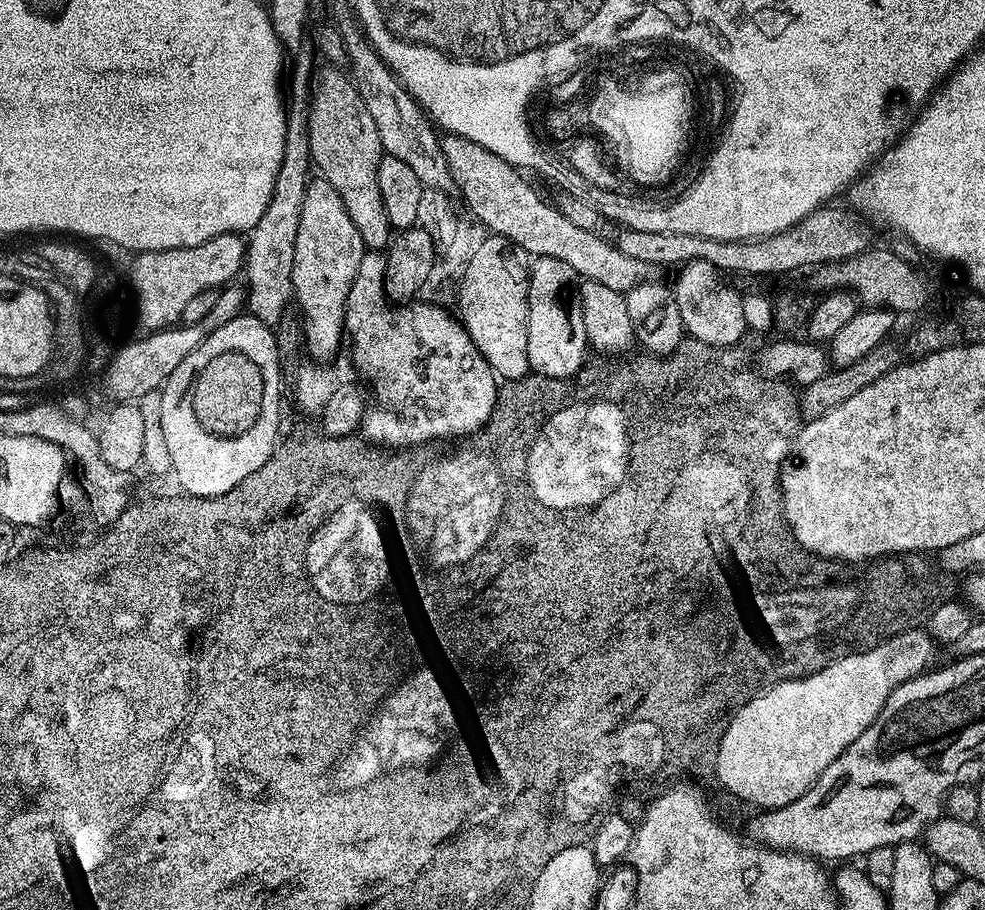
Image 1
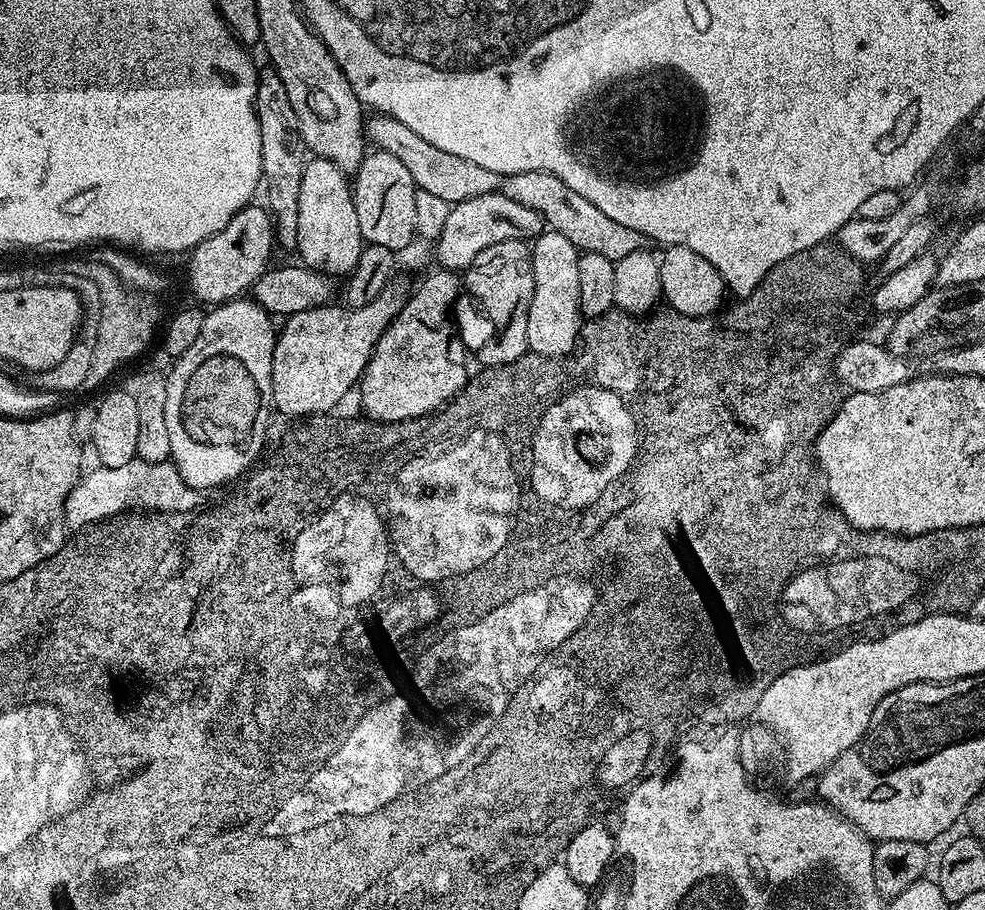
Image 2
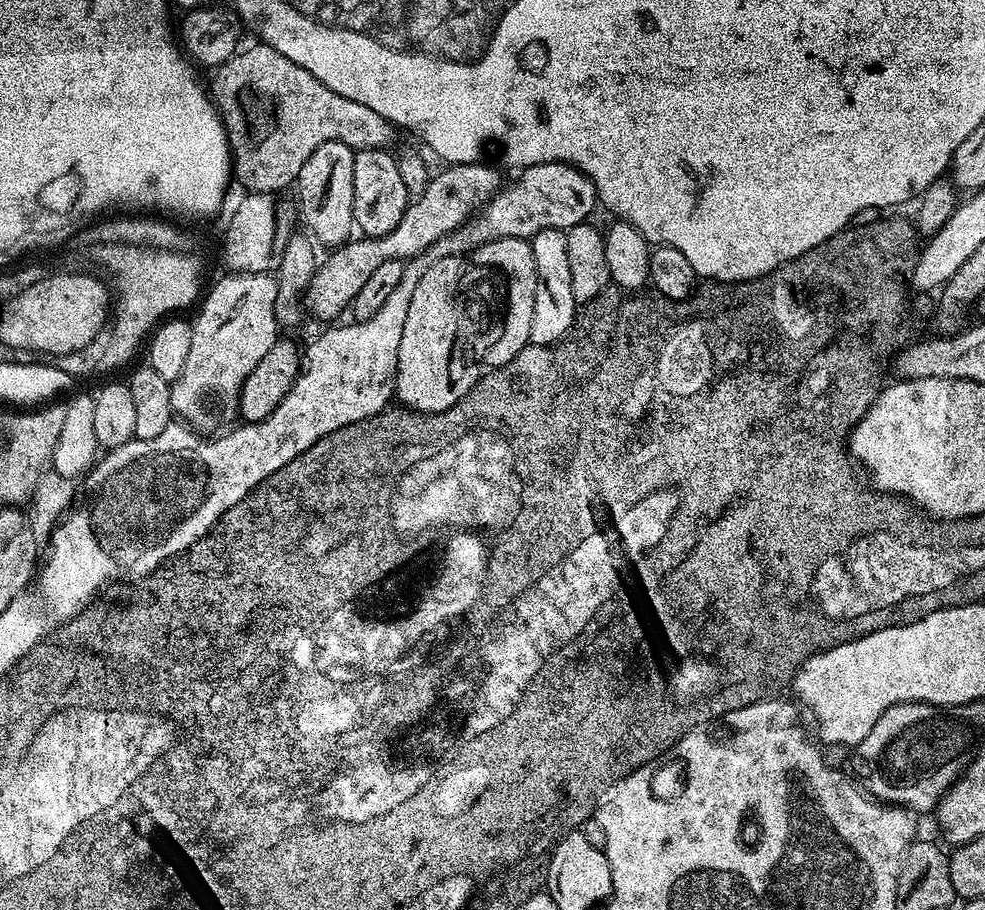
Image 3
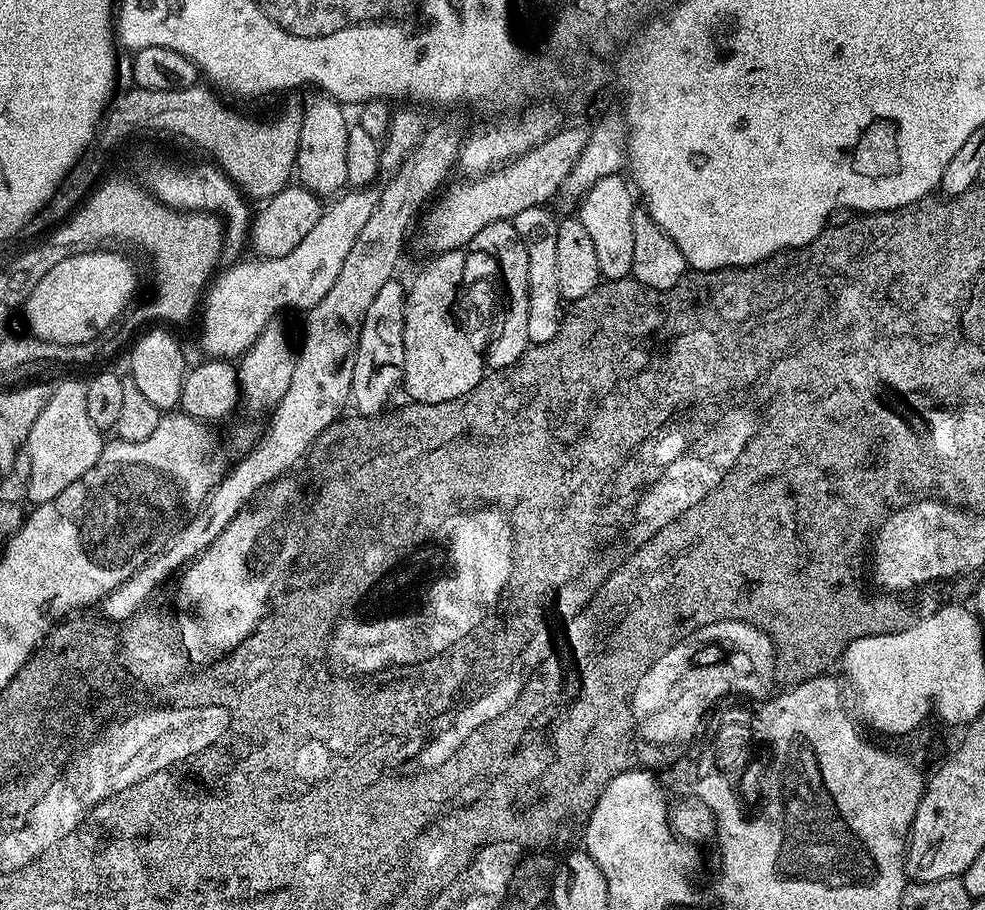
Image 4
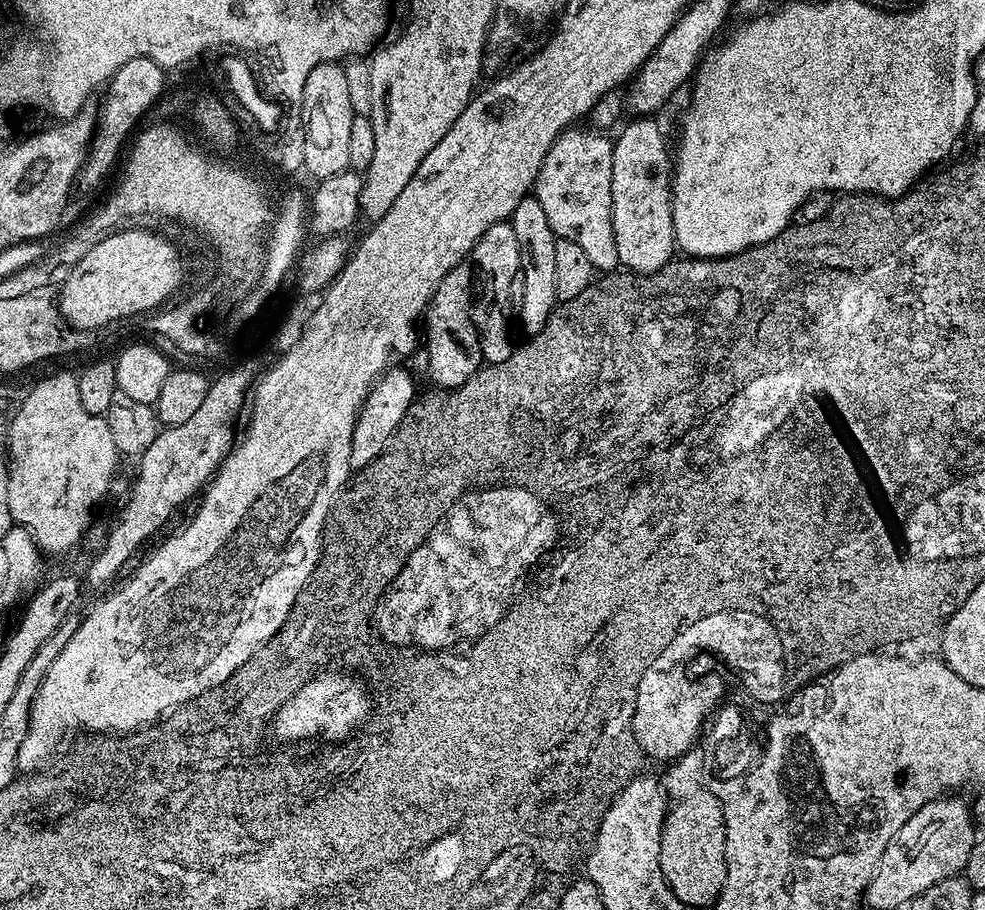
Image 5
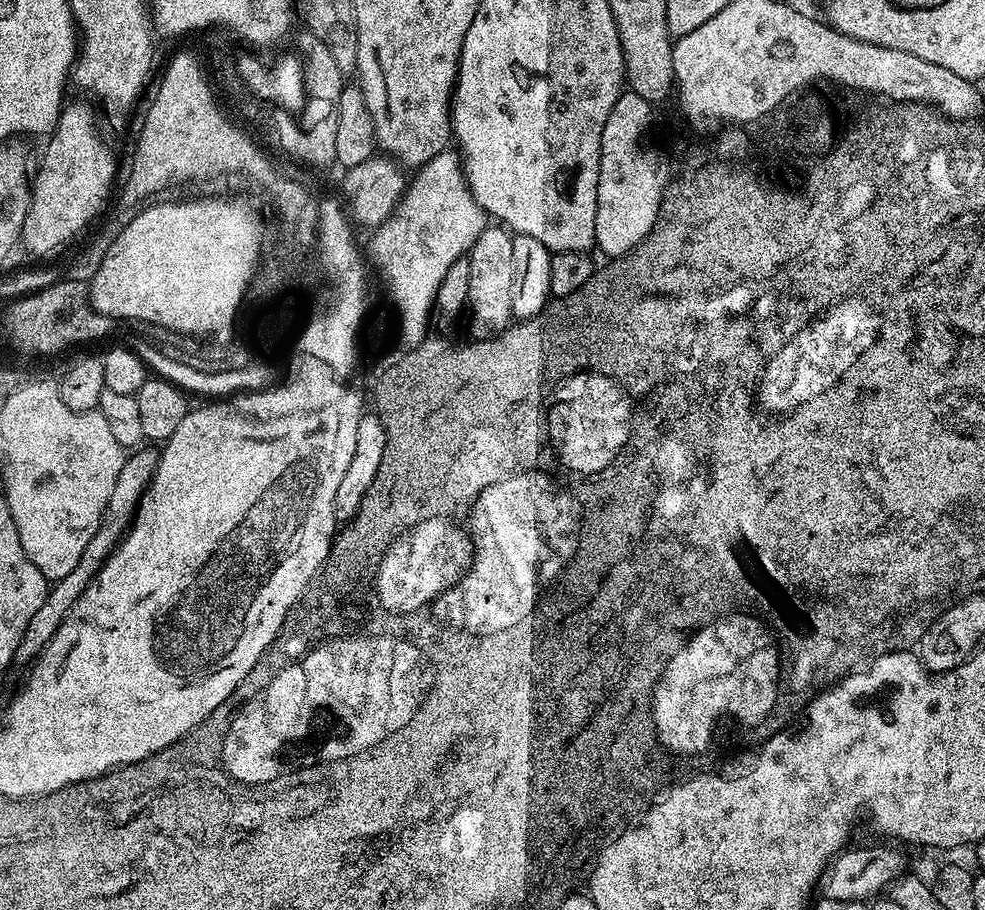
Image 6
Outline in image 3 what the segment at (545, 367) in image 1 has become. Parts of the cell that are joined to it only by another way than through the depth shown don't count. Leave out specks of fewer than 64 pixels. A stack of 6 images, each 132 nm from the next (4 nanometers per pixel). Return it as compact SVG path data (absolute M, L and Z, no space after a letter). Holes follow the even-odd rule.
M542 230L531 241L536 271L534 322L530 322L530 341L533 345L555 344L567 336L576 323L578 305L570 287L570 261L566 254L566 238L561 230Z

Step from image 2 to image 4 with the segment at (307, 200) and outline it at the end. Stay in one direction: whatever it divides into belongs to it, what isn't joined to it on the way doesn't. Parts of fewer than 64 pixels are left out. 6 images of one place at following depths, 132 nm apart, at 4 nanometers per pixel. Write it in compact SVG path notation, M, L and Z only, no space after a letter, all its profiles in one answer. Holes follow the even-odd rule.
M316 94L316 97L308 105L305 103L302 108L304 122L300 149L296 159L298 180L300 176L299 183L321 198L335 197L348 184L346 138L350 120L344 117L343 110L345 111L337 101L327 94Z

